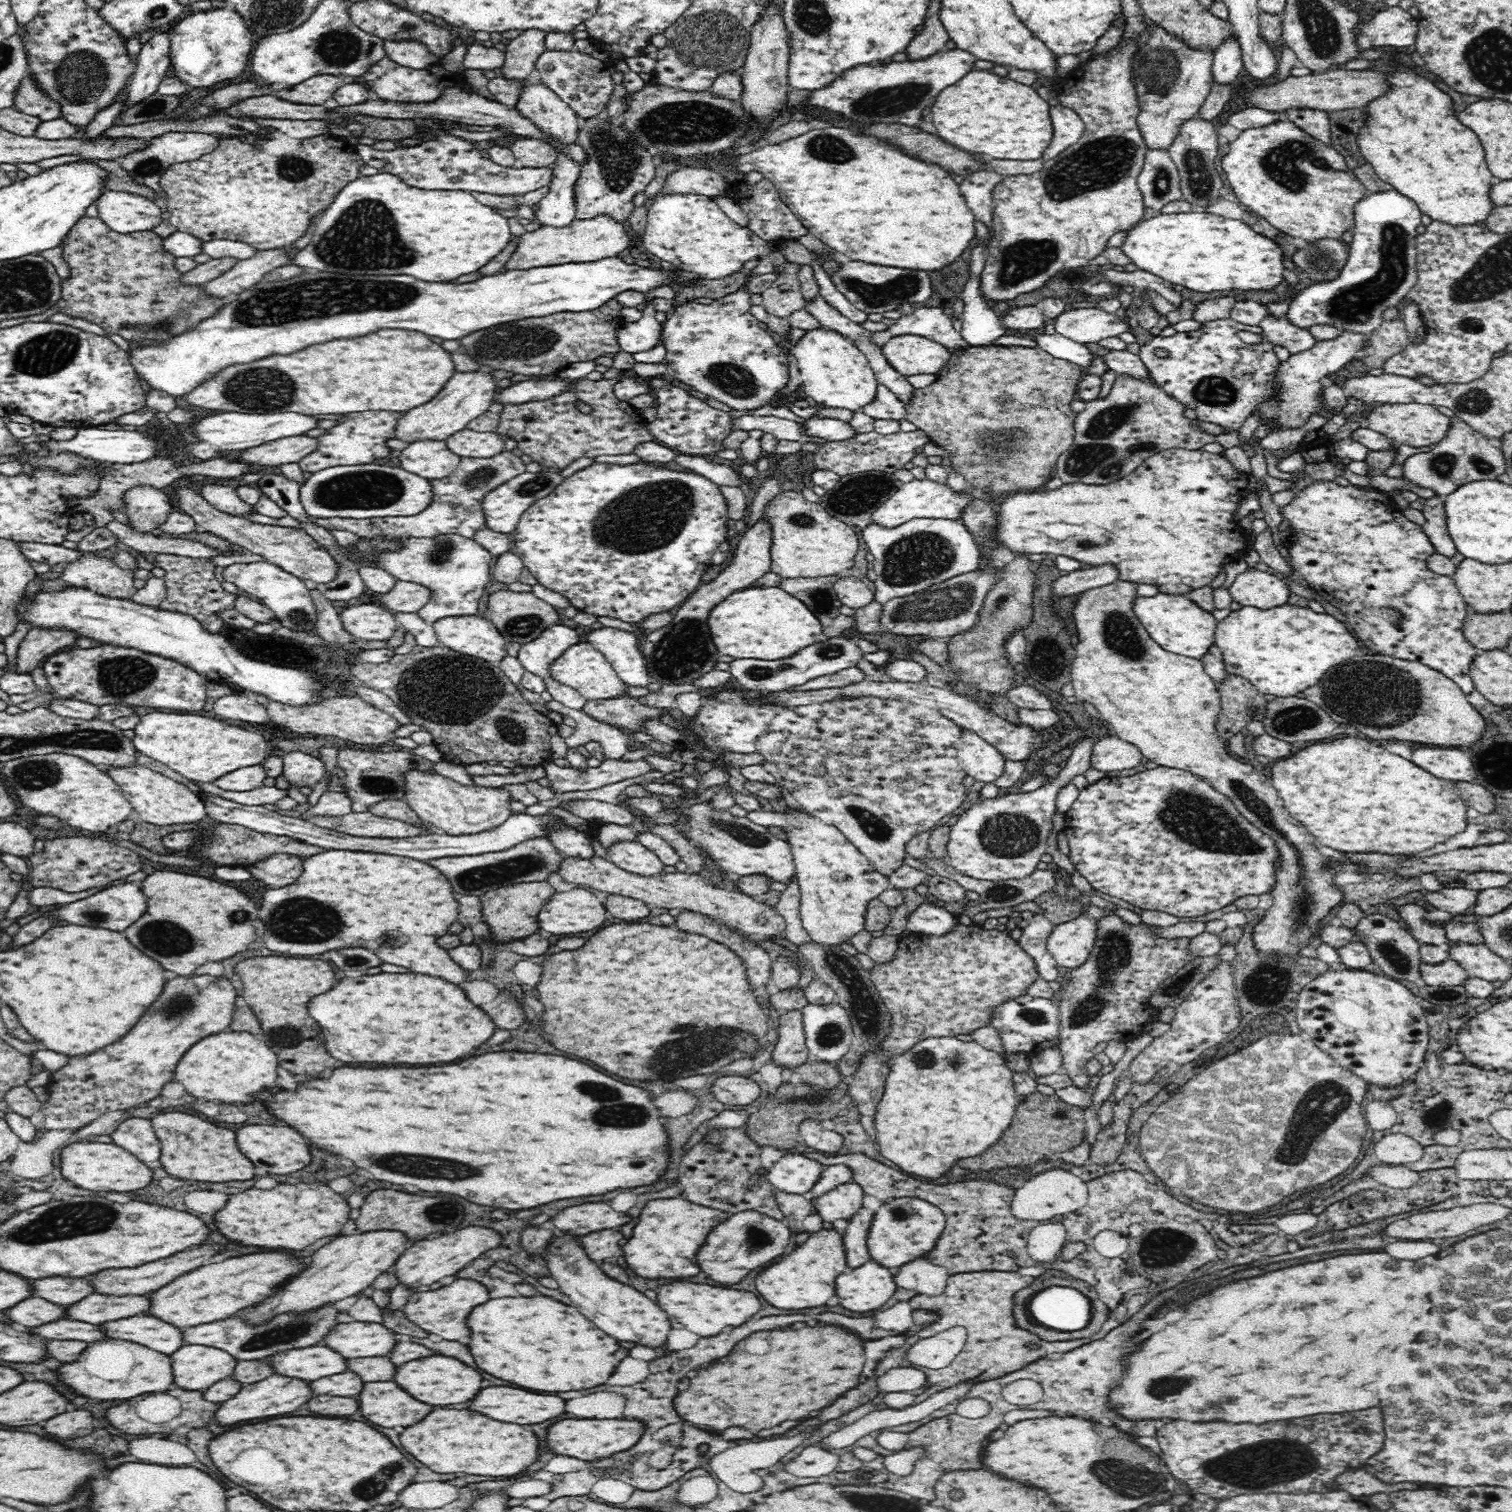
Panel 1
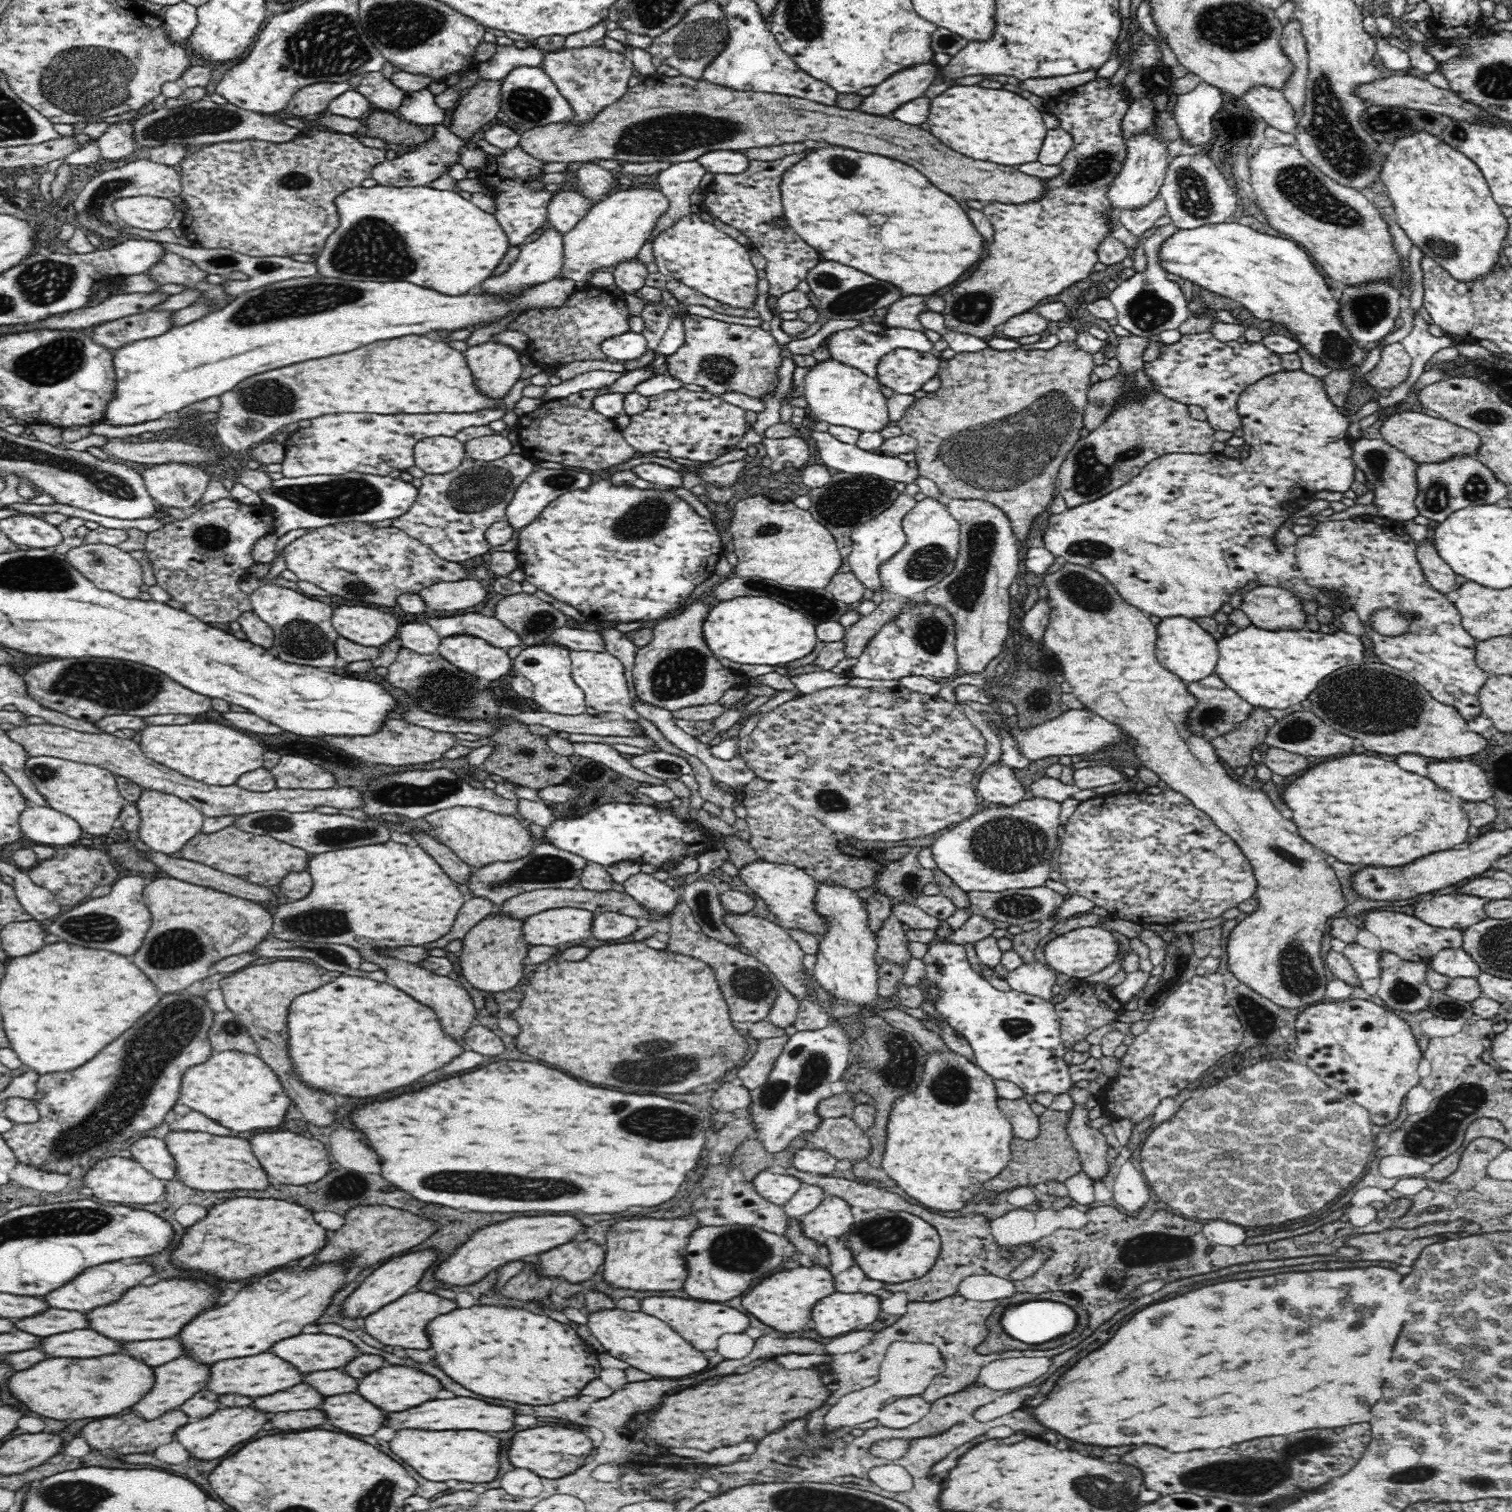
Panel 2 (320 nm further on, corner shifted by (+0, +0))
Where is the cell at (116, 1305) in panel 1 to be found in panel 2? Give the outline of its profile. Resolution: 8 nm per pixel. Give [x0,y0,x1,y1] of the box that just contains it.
[14,1308,88,1336]

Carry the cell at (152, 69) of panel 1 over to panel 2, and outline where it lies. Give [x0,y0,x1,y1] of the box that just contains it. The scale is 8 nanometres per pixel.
[94,121,134,162]

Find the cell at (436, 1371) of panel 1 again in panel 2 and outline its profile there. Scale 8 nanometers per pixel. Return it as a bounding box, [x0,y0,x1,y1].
[357,1364,442,1412]

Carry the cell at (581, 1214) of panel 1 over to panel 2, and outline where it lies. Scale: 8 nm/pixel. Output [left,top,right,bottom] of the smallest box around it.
[434,1216,580,1286]

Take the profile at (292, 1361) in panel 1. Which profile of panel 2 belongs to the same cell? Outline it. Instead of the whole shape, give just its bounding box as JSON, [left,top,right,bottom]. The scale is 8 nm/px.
[205,1351,304,1398]

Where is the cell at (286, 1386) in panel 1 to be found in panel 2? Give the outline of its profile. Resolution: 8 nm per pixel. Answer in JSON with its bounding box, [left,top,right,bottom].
[175,1404,272,1460]

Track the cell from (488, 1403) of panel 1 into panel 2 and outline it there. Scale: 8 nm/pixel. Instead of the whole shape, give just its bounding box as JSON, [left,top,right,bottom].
[392,1398,514,1432]

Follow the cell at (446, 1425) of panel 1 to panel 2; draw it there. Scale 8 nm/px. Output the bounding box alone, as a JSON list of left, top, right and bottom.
[390,1430,500,1484]

